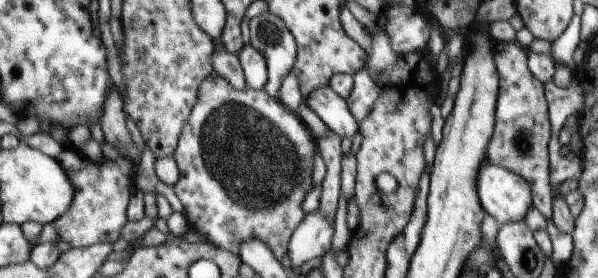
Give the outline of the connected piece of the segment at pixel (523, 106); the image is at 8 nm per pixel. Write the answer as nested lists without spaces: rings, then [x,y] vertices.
[[[508,42],[498,44],[493,55],[493,62],[499,77],[499,92],[495,105],[495,124],[491,138],[485,151],[485,160],[512,173],[519,175],[529,183],[531,189],[531,205],[534,206],[545,220],[551,219],[551,185],[549,184],[549,157],[547,143],[550,135],[549,115],[541,81],[530,73],[527,66],[527,57],[518,43]]]

